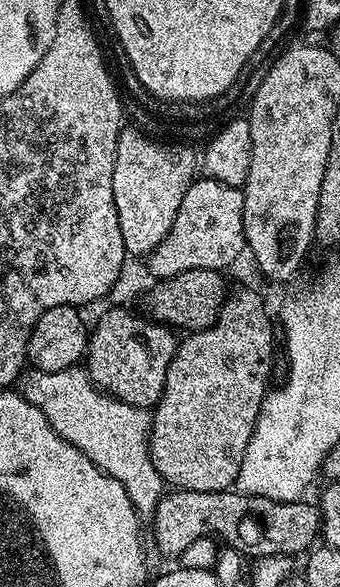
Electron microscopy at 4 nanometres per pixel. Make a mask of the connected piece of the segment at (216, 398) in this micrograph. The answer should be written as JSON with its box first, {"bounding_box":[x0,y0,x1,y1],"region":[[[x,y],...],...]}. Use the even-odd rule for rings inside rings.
{"bounding_box":[149,287,273,491],"region":[[[241,287],[237,292],[226,298],[225,304],[217,320],[207,329],[186,334],[177,344],[171,365],[167,369],[167,381],[165,392],[157,403],[151,415],[149,428],[149,456],[155,465],[155,469],[161,474],[162,479],[170,488],[182,491],[227,491],[230,490],[241,478],[241,466],[243,465],[243,453],[247,453],[247,441],[251,441],[251,433],[257,424],[259,409],[263,405],[267,392],[270,390],[269,374],[273,371],[273,323],[265,312],[265,303],[253,291]]]}

